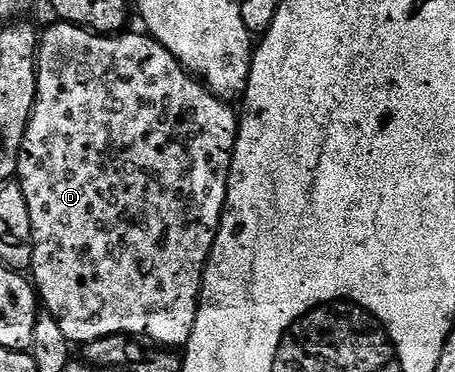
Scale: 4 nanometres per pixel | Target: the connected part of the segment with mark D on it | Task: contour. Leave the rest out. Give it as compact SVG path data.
M55 23L40 32L40 47L36 50L36 101L16 167L22 194L26 194L26 206L30 206L30 226L34 230L34 258L30 269L34 287L43 307L44 304L48 307L45 308L47 315L62 326L62 334L66 334L73 345L83 346L98 338L123 334L129 338L143 338L168 350L179 349L187 345L194 330L200 290L204 287L204 268L208 265L208 255L212 253L228 197L228 171L232 168L232 151L236 149L238 131L237 113L232 113L231 103L218 99L192 73L185 72L174 54L153 36L139 36L131 30L123 34L97 34L79 24Z

